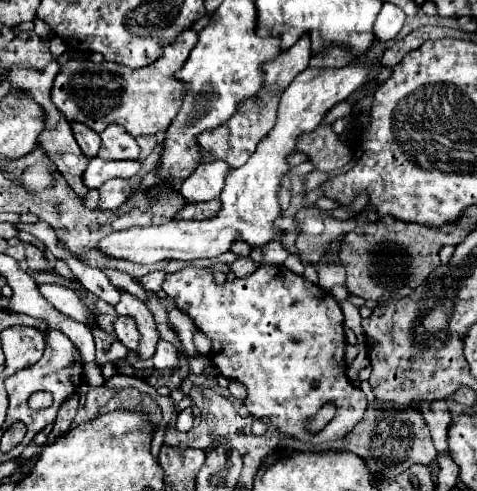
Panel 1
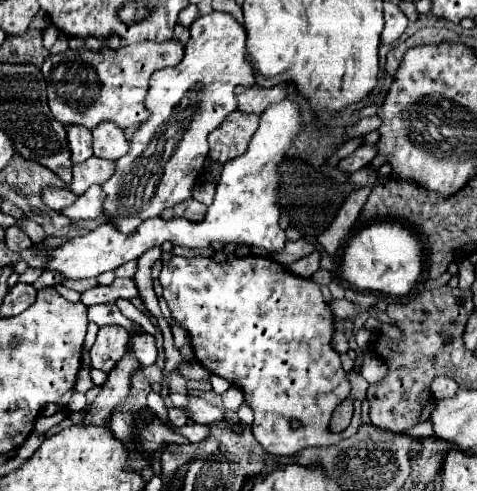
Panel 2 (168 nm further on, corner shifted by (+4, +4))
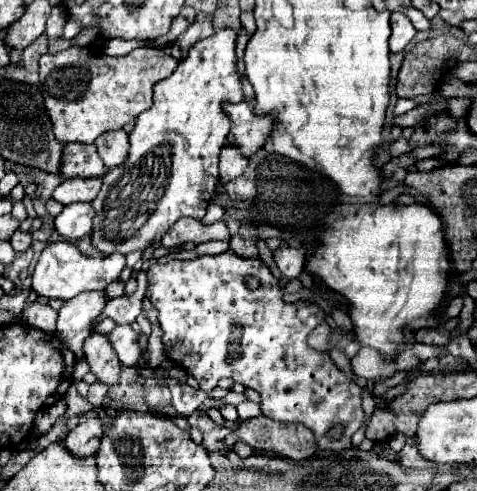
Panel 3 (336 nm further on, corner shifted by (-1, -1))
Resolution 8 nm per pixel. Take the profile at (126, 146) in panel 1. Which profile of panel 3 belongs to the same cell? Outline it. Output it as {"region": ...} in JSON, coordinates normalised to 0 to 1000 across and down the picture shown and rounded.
{"region":[[[260,265],[222,269],[222,273],[205,277],[205,285],[197,293],[226,346],[260,334],[260,326],[268,322],[268,273]]]}

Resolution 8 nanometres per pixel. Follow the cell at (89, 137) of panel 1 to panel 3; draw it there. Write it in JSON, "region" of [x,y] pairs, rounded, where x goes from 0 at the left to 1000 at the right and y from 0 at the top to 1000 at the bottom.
{"region":[[[164,289],[134,293],[130,358],[193,363],[193,358],[214,358],[214,354],[218,354],[218,334],[197,293],[164,293]]]}

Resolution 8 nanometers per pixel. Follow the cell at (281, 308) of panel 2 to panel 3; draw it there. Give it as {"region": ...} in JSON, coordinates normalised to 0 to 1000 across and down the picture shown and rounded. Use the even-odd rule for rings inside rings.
{"region":[[[478,509],[478,513],[470,513],[470,517],[457,517],[457,521],[415,521],[415,525],[407,525],[407,530],[348,530],[348,534],[327,534],[327,538],[319,538],[314,546],[310,546],[310,574],[314,574],[314,582],[310,582],[310,595],[306,595],[306,603],[314,607],[314,615],[327,623],[327,631],[331,631],[331,656],[335,656],[335,668],[340,668],[340,676],[344,676],[344,684],[340,684],[340,697],[344,697],[344,709],[348,709],[348,721],[352,721],[352,729],[356,733],[365,733],[373,745],[386,745],[390,749],[390,758],[403,758],[403,766],[415,774],[415,782],[419,782],[419,790],[423,794],[432,794],[432,798],[440,798],[444,790],[453,790],[453,782],[457,782],[457,770],[486,770],[491,778],[499,778],[499,782],[507,782],[507,786],[516,786],[516,790],[528,790],[528,794],[537,794],[545,807],[549,807],[549,815],[545,815],[545,831],[549,831],[549,843],[558,843],[562,851],[570,851],[570,855],[579,855],[579,859],[629,859],[629,864],[637,864],[642,872],[650,872],[654,880],[658,880],[658,892],[662,892],[662,908],[667,908],[667,916],[671,921],[679,921],[679,916],[696,916],[696,921],[713,921],[713,916],[730,916],[730,912],[738,912],[738,884],[755,872],[755,864],[759,864],[759,855],[763,855],[763,835],[759,835],[759,819],[755,819],[755,786],[746,786],[717,754],[709,754],[704,749],[704,741],[696,737],[696,729],[688,725],[688,721],[679,721],[679,717],[667,717],[667,713],[658,713],[658,709],[650,709],[646,705],[646,680],[679,652],[679,631],[671,627],[671,623],[662,623],[662,619],[654,619],[654,615],[637,615],[637,611],[625,611],[625,615],[595,615],[595,582],[587,578],[587,570],[566,554],[566,546],[549,534],[549,530],[512,530],[512,525],[503,525],[503,521],[495,521],[486,509]],[[524,562],[532,562],[532,566],[541,566],[545,570],[545,582],[537,587],[537,591],[524,591],[520,582],[516,582],[516,566],[524,566]],[[704,864],[721,864],[721,888],[717,888],[717,896],[713,900],[688,900],[688,892],[683,892],[683,880],[696,872],[696,868],[704,868]]]}

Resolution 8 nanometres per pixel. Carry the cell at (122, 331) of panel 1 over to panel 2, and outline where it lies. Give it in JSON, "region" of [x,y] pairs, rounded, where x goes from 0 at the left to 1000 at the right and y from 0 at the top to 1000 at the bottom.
{"region":[[[245,662],[212,666],[191,707],[191,743],[199,752],[229,760],[245,743],[245,735],[254,735],[254,727],[262,723],[266,690],[270,690],[270,678],[258,666],[245,666]]]}

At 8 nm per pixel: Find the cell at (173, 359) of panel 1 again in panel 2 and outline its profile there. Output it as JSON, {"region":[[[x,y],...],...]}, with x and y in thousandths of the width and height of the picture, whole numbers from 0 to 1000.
{"region":[[[312,678],[300,682],[275,682],[266,695],[266,711],[279,715],[287,739],[296,747],[312,747],[329,731],[329,707],[325,707],[325,686]]]}

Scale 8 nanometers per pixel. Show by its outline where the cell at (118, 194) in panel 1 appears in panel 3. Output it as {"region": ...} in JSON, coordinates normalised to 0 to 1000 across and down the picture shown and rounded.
{"region":[[[159,411],[134,420],[134,428],[113,444],[117,473],[126,473],[143,489],[164,489],[193,473],[197,420],[189,411]]]}

